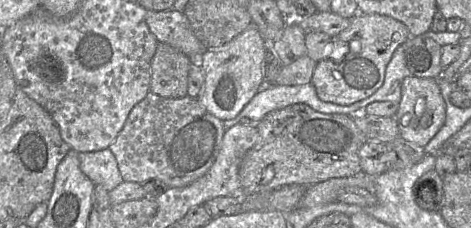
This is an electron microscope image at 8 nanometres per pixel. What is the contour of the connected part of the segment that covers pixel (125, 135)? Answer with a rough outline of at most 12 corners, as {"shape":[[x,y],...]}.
{"shape":[[152,92],[109,146],[124,182],[185,187],[226,129],[197,98]]}

